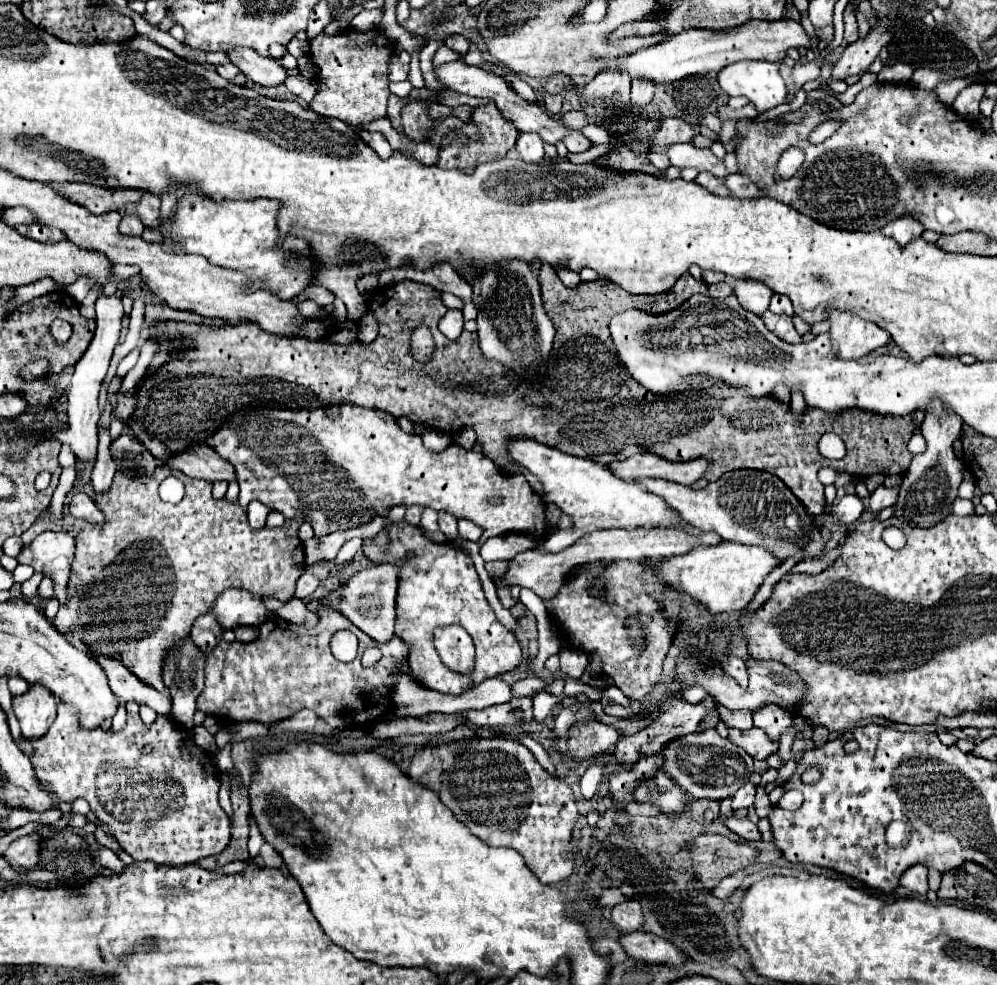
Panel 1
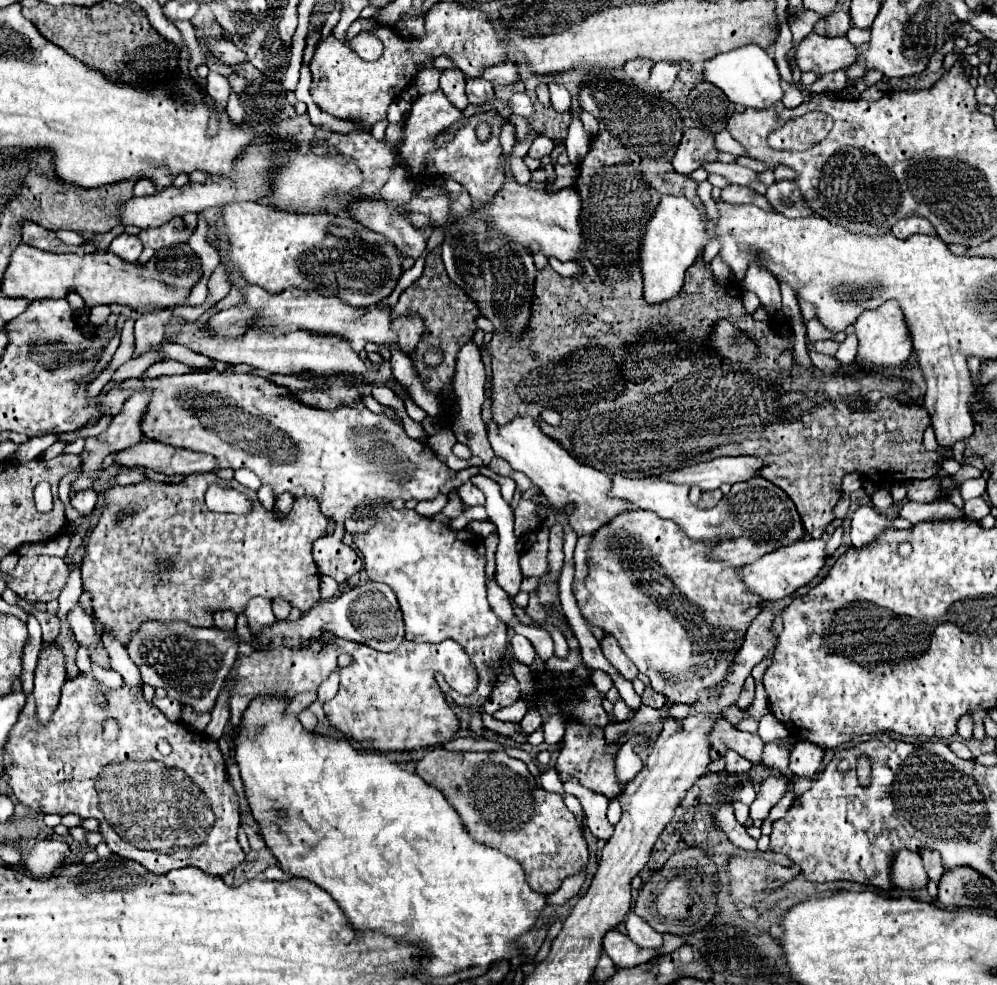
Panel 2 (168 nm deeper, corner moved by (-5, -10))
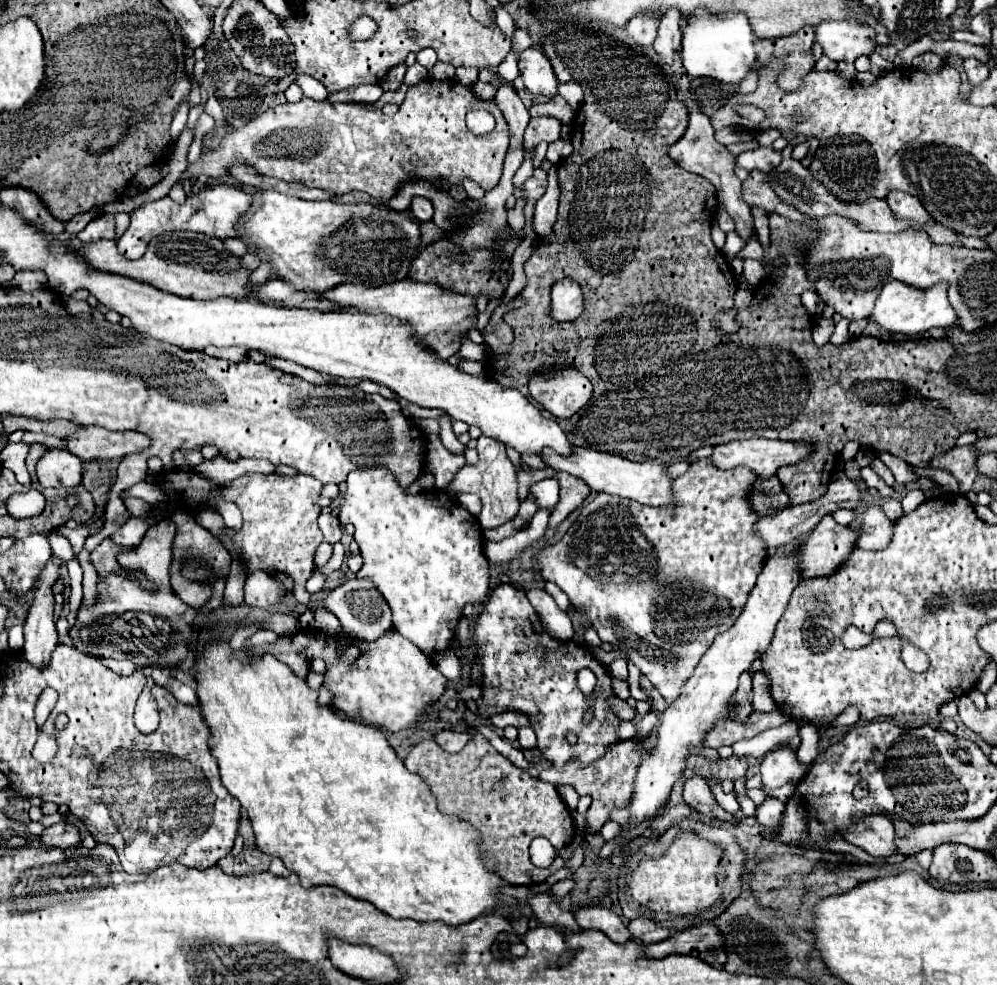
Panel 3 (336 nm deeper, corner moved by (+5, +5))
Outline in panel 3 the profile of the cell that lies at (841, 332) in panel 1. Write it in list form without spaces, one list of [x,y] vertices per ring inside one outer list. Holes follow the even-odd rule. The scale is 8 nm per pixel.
[[[890,281],[880,291],[880,295],[876,299],[876,309],[870,319],[876,321],[886,331],[902,333],[908,337],[920,337],[932,327],[952,327],[956,323],[958,315],[954,313],[954,307],[948,301],[946,283],[938,283],[928,289],[916,289],[902,281]]]

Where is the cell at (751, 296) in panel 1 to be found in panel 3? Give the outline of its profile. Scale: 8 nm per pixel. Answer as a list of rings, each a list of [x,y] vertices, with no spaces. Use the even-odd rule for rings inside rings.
[[[692,113],[690,115],[690,123],[688,129],[684,133],[684,137],[674,143],[670,147],[670,157],[674,157],[674,161],[684,167],[690,169],[690,173],[696,173],[700,177],[704,177],[706,181],[710,181],[716,191],[718,191],[718,201],[726,207],[726,211],[734,217],[736,221],[736,233],[744,239],[750,241],[752,239],[752,229],[754,229],[754,221],[752,221],[752,213],[750,213],[750,205],[746,205],[746,201],[742,201],[742,183],[740,179],[734,175],[734,157],[724,145],[720,145],[714,139],[714,129],[710,125],[710,119],[704,113]]]

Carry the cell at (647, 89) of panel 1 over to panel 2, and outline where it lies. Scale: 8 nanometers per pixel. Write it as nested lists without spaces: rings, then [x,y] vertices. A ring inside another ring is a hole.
[[[656,62],[652,66],[652,72],[650,72],[650,78],[646,82],[646,92],[652,94],[652,96],[658,96],[662,94],[664,90],[670,90],[674,80],[676,80],[676,74],[678,74],[678,64],[672,64],[672,62]]]

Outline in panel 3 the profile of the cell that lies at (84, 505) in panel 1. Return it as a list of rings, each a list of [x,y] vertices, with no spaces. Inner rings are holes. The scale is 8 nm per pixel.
[[[46,449],[36,465],[36,475],[42,487],[76,487],[82,481],[82,459],[66,449]]]

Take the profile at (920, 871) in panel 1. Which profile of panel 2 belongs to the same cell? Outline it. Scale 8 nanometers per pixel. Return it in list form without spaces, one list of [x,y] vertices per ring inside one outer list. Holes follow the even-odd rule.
[[[900,850],[892,864],[892,882],[902,890],[922,890],[928,886],[928,874],[924,870],[922,858],[918,852]]]

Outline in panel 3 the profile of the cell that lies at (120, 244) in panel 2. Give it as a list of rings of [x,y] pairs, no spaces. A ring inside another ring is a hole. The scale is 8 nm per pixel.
[[[106,213],[106,215],[100,215],[96,217],[94,221],[90,221],[84,231],[80,231],[76,235],[80,241],[84,243],[94,243],[94,241],[100,241],[100,239],[114,239],[116,237],[116,227],[114,227],[114,215]]]

